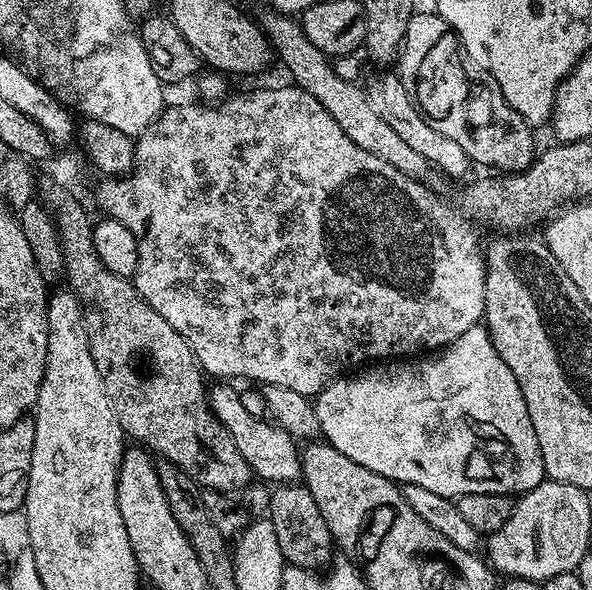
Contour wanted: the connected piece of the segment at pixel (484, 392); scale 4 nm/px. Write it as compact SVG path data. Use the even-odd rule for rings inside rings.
M482 326L464 330L464 334L460 334L460 338L447 344L437 354L430 354L422 359L398 358L390 363L378 362L373 366L363 367L353 374L346 374L337 380L331 380L318 393L313 401L313 406L318 419L318 430L324 437L325 443L340 450L340 454L344 454L344 458L352 458L352 462L372 470L372 474L380 474L384 478L393 480L399 486L411 488L422 486L426 490L449 498L467 496L468 494L492 494L493 496L514 498L523 492L531 492L537 484L542 483L546 476L546 471L542 465L540 446L536 442L536 430L532 430L532 418L528 418L528 406L524 402L524 394L520 394L516 374L512 374L512 370L508 370L504 358L500 358L500 354L496 350L489 332Z

